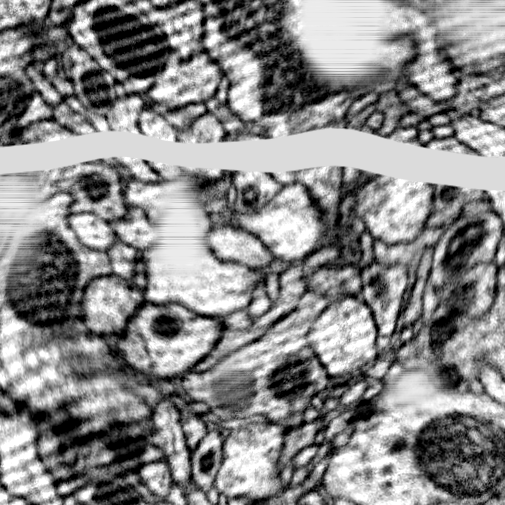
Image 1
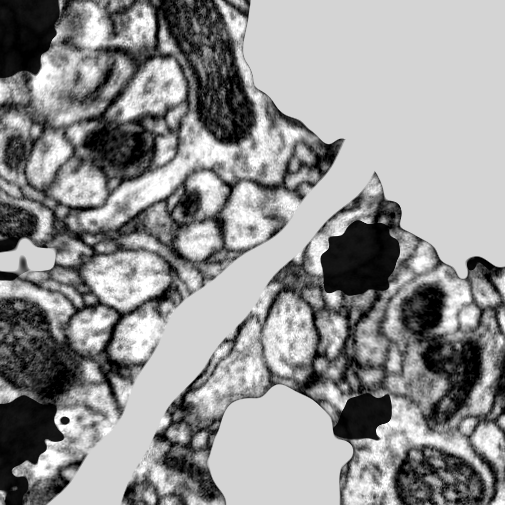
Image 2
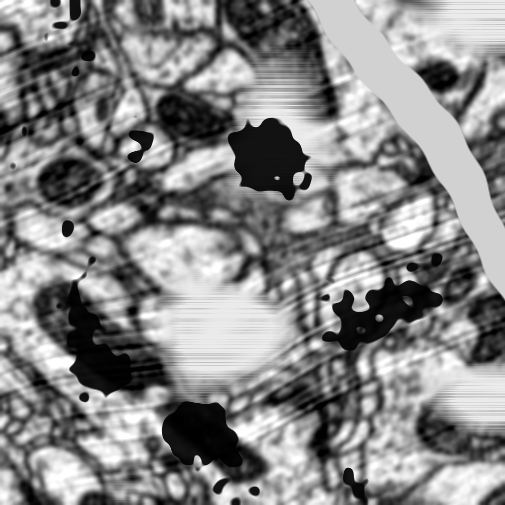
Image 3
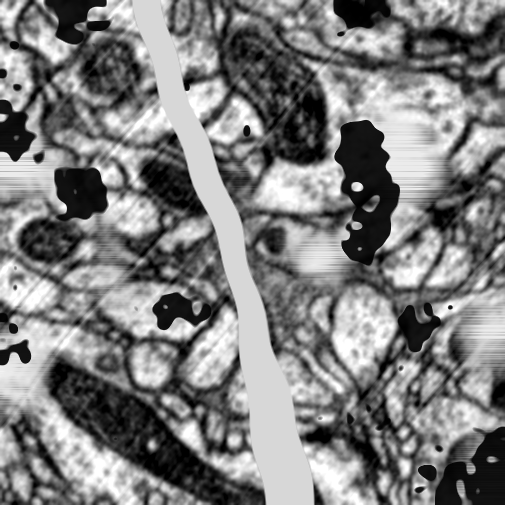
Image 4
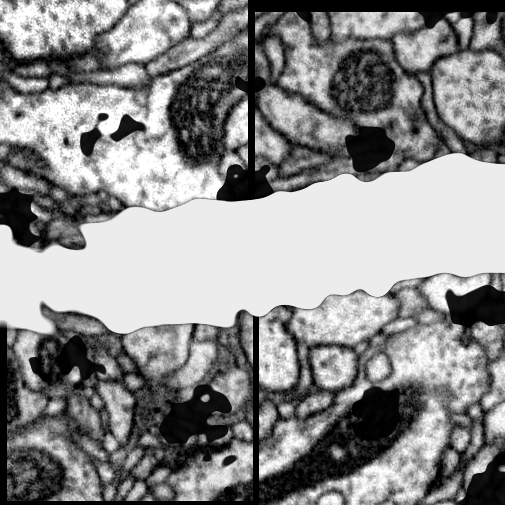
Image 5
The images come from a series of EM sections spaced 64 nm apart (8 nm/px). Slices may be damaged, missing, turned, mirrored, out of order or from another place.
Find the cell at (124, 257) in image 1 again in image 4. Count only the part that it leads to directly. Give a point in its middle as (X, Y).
(78, 303)

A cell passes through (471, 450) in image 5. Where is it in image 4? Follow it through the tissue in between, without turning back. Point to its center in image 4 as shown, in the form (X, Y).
(44, 472)

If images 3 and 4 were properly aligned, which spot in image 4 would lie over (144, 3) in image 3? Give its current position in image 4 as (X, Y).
(107, 67)

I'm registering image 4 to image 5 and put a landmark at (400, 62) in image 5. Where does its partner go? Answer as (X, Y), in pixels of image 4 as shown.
(70, 50)

